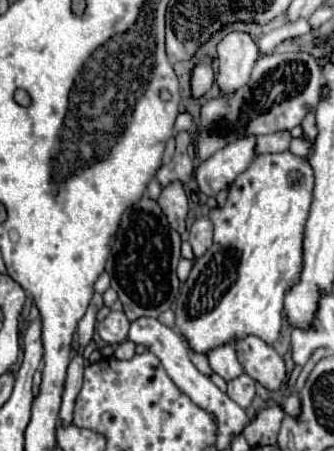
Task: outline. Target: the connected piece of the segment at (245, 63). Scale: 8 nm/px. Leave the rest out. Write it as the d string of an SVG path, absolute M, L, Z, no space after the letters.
M231 33L217 45L219 69L215 83L225 97L231 97L239 87L247 85L257 57L257 45L247 33Z

